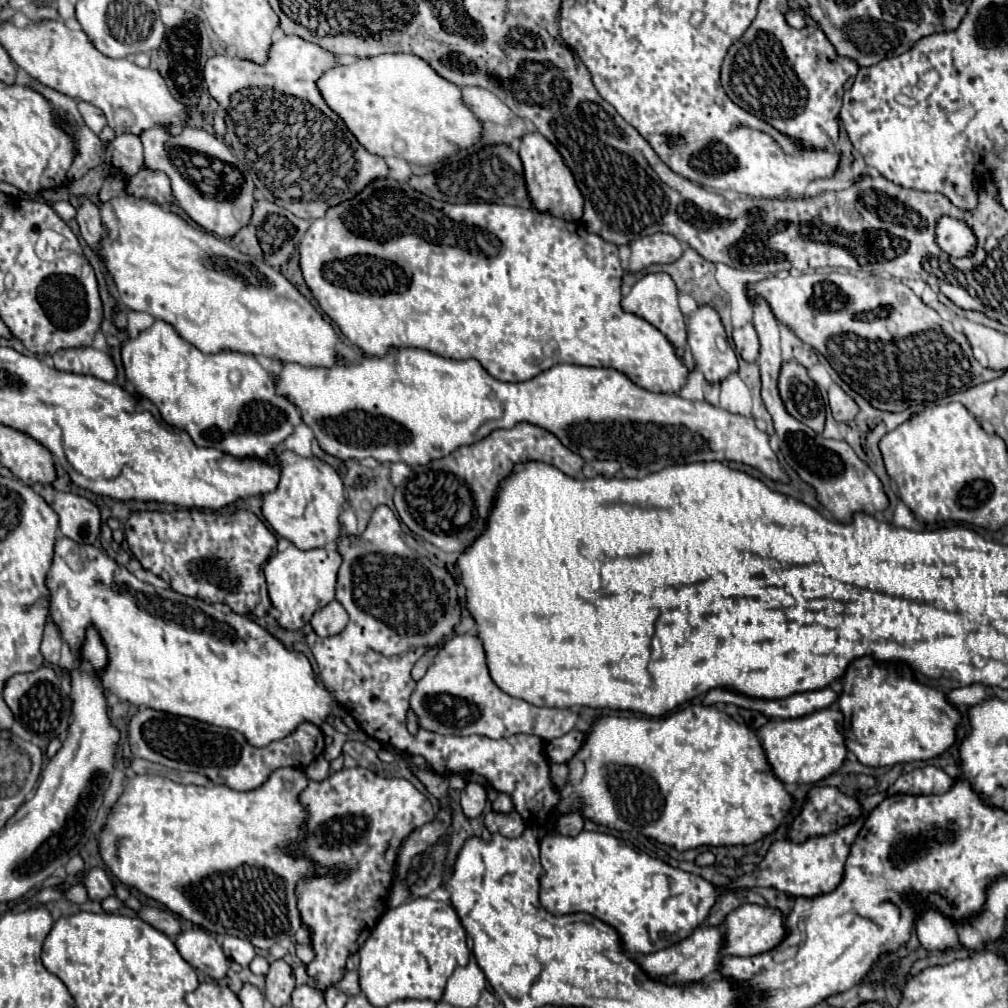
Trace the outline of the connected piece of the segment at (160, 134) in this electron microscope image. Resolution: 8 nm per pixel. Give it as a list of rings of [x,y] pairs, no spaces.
[[[153,125],[143,131],[145,167],[163,171],[171,179],[171,191],[177,205],[205,231],[219,237],[233,237],[251,219],[255,185],[251,175],[235,167],[235,157],[215,135],[205,129],[183,125],[179,135],[169,135],[167,125]]]

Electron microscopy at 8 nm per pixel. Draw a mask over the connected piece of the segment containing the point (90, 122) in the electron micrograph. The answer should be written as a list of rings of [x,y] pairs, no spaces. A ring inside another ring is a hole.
[[[79,101],[77,107],[79,107],[79,113],[81,113],[83,121],[87,123],[87,127],[89,127],[93,133],[99,133],[99,131],[105,127],[107,119],[105,119],[105,115],[103,115],[101,109],[97,109],[95,105],[85,103],[85,101]]]

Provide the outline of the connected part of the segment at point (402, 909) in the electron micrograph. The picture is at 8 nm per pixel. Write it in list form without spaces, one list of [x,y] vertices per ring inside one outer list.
[[[417,897],[389,909],[359,951],[359,985],[375,1007],[387,1007],[399,999],[441,1001],[447,979],[455,967],[467,965],[471,955],[467,933],[455,909],[429,897]]]

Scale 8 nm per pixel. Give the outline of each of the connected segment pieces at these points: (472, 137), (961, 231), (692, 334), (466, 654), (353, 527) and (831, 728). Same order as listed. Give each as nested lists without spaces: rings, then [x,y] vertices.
[[[383,53],[379,57],[361,57],[349,65],[337,65],[319,77],[317,89],[327,105],[343,119],[357,141],[379,157],[403,157],[407,163],[431,165],[459,149],[479,141],[481,123],[471,109],[463,105],[459,87],[439,77],[423,59],[405,53]]]
[[[939,217],[937,227],[935,227],[935,241],[937,245],[951,257],[969,257],[975,251],[977,237],[973,229],[953,217]]]
[[[703,305],[689,317],[689,349],[697,369],[709,383],[719,383],[739,369],[735,351],[727,341],[727,333],[715,309]]]
[[[455,635],[431,661],[423,679],[417,681],[409,709],[417,717],[417,725],[439,735],[485,735],[491,739],[511,737],[515,733],[537,735],[543,741],[551,741],[569,733],[577,723],[577,713],[569,709],[535,707],[523,699],[515,699],[503,693],[491,679],[485,651],[477,635]]]
[[[349,507],[343,509],[343,513],[339,515],[339,521],[341,521],[341,527],[345,533],[357,533],[357,517]]]
[[[825,707],[797,719],[771,719],[763,727],[759,727],[755,733],[759,735],[761,745],[765,749],[767,763],[771,765],[779,781],[787,785],[791,783],[813,785],[843,765],[847,749],[839,727],[843,727],[841,711],[833,707]]]

